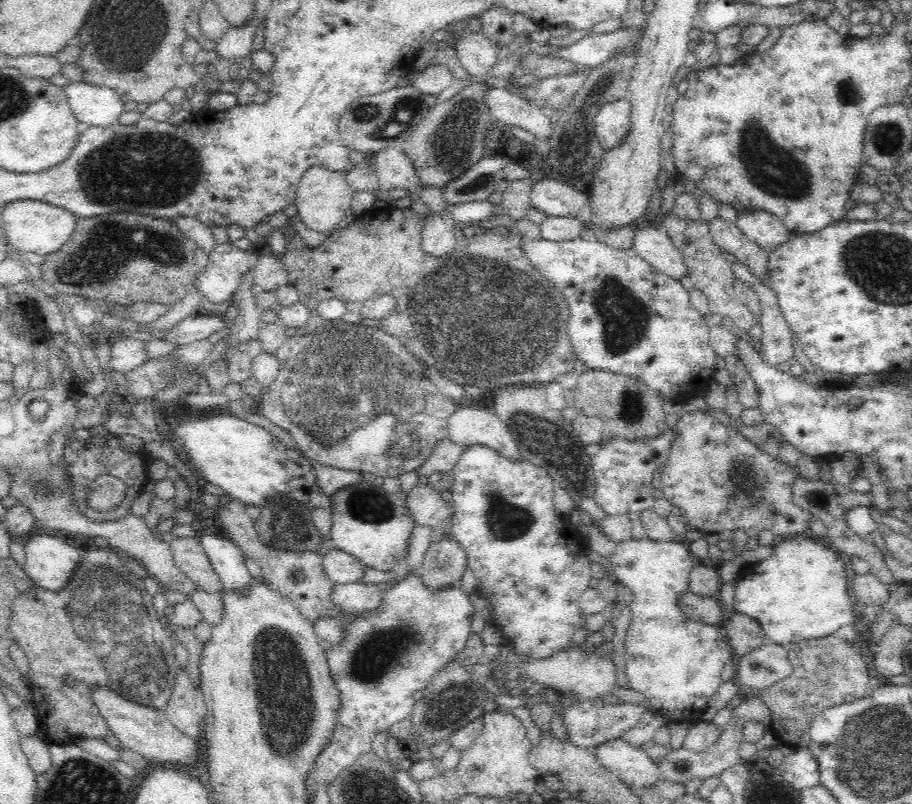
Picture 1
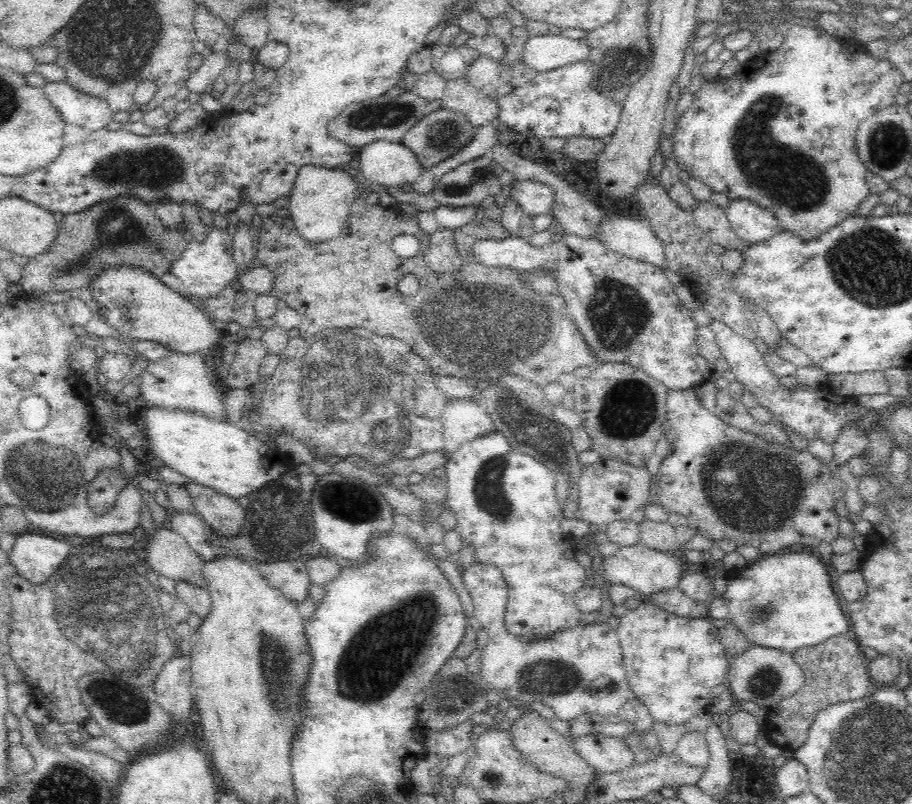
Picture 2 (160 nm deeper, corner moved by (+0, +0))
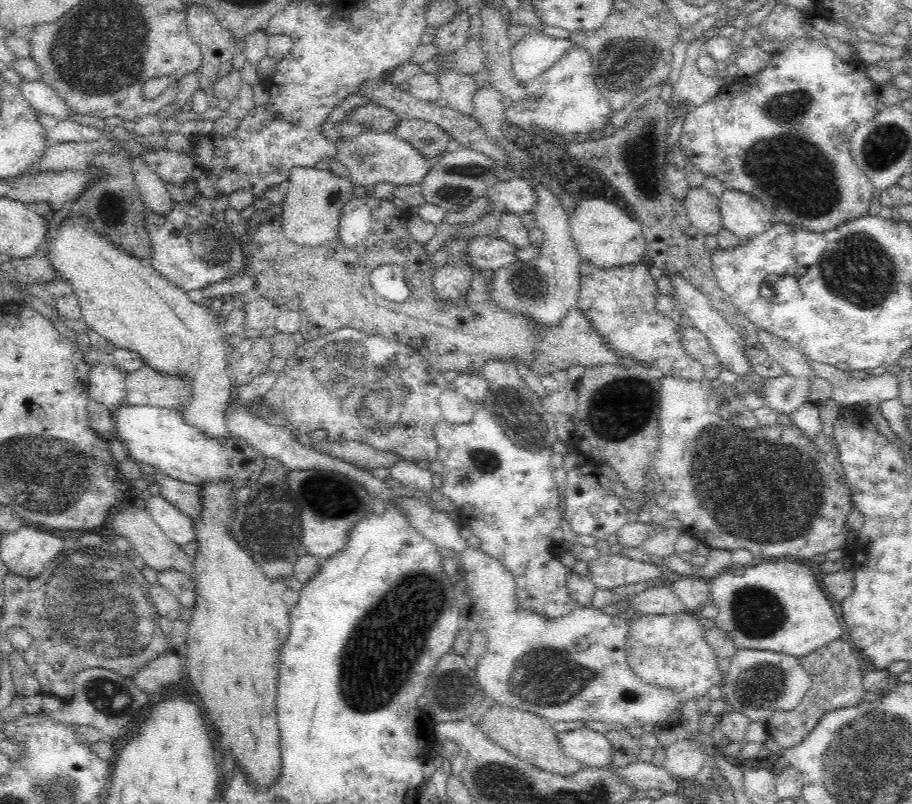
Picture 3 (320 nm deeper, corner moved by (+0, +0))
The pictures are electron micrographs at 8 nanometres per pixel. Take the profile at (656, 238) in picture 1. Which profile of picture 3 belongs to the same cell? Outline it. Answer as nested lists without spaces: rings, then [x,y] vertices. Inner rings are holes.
[[[604,198],[577,200],[568,216],[571,238],[578,253],[582,259],[586,259],[599,269],[608,270],[615,266],[632,264],[646,254],[646,240],[641,225],[622,204],[616,206]]]

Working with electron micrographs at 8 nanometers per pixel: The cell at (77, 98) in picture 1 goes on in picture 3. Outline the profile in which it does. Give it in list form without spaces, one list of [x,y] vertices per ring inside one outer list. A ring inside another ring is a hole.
[[[41,80],[22,81],[15,88],[38,113],[58,119],[68,119],[68,116],[74,114],[69,111],[64,100]]]

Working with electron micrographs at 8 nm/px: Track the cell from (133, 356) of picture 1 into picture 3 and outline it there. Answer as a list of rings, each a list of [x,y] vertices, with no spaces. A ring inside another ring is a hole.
[[[96,364],[89,374],[86,385],[86,400],[93,400],[105,408],[121,406],[126,396],[124,380],[127,373],[116,369],[114,365]]]

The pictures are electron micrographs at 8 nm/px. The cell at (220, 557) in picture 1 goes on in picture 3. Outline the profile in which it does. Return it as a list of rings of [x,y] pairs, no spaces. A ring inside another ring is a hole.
[[[154,491],[149,499],[145,500],[145,508],[154,522],[164,531],[164,534],[177,545],[194,541],[192,533],[192,517],[179,511],[166,499]]]

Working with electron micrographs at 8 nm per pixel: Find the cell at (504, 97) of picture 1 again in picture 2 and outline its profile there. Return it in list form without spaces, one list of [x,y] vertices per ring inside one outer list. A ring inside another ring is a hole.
[[[466,76],[448,80],[441,99],[441,109],[462,115],[474,128],[493,122],[499,114],[497,102],[473,88]]]

